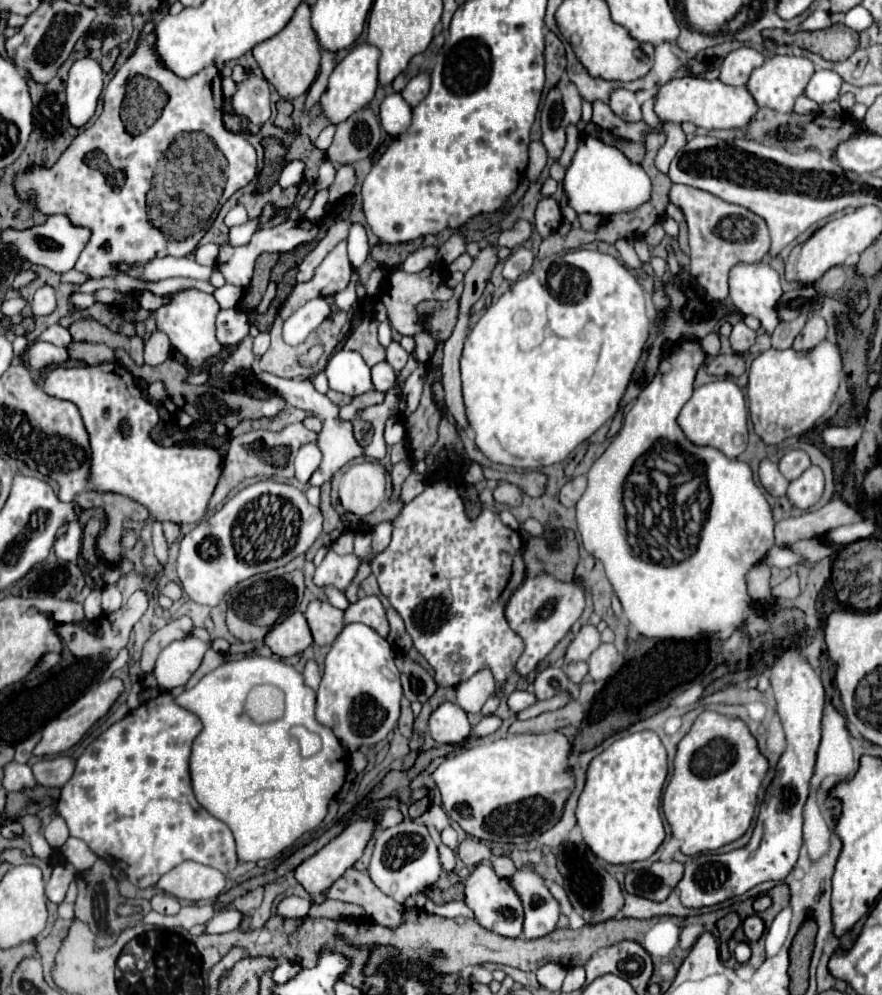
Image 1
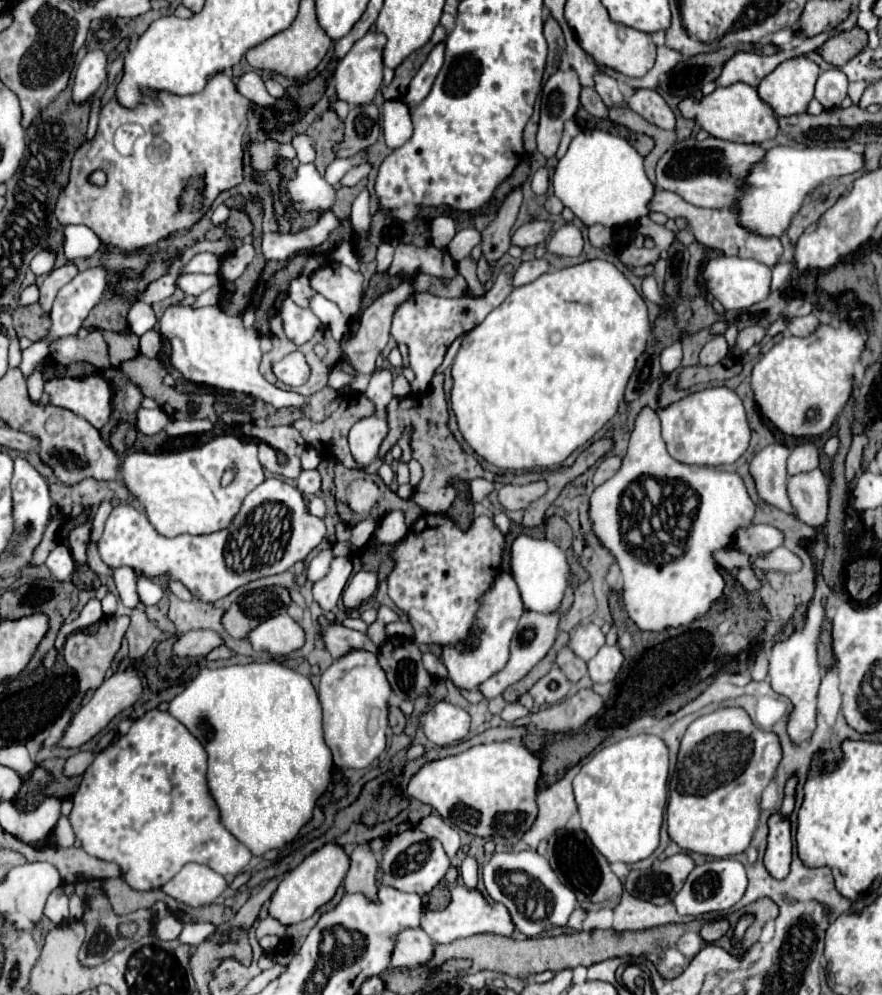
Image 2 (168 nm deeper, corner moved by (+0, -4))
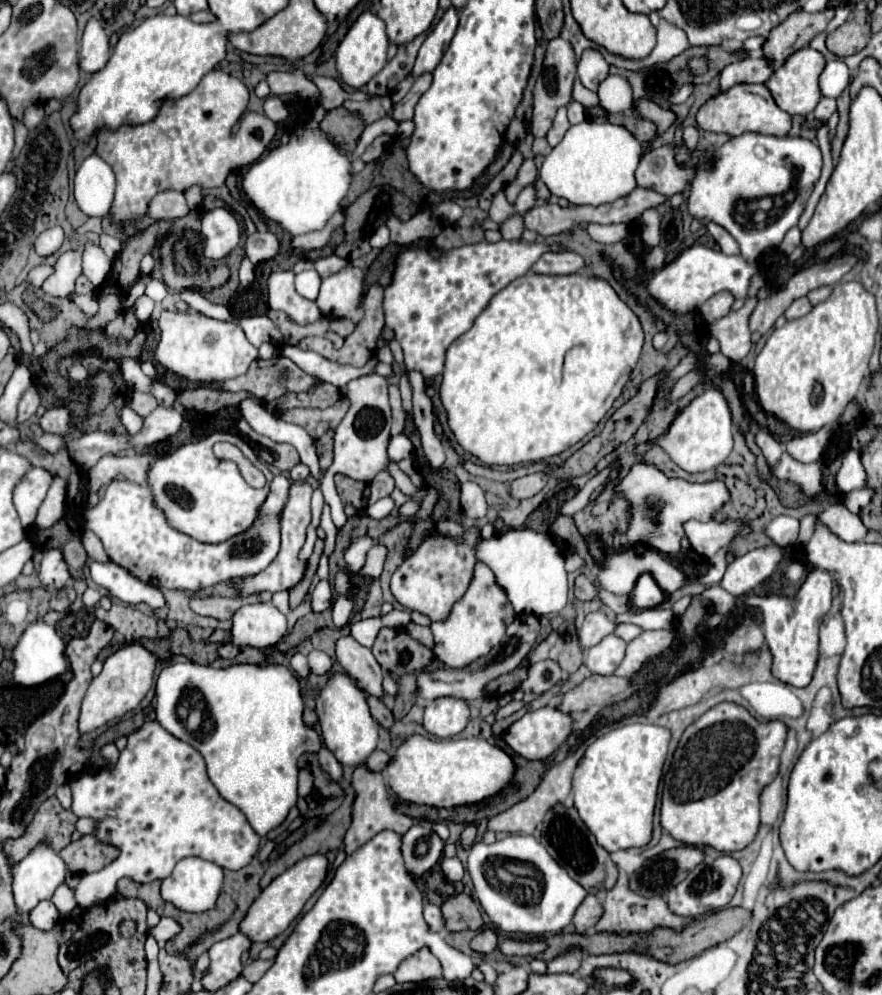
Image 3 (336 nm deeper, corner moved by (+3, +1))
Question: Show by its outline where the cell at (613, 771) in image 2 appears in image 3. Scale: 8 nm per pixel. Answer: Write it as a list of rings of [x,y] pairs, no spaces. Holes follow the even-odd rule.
[[[621,726],[597,738],[577,764],[573,774],[575,808],[589,832],[607,852],[643,848],[651,842],[657,788],[669,738],[669,730],[661,726]]]

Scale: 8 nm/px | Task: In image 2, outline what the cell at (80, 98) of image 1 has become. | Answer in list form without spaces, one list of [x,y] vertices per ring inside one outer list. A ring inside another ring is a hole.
[[[100,49],[88,51],[84,59],[78,65],[76,77],[74,77],[74,89],[72,97],[76,103],[86,103],[94,97],[94,93],[100,89],[100,85],[106,81],[106,53]]]

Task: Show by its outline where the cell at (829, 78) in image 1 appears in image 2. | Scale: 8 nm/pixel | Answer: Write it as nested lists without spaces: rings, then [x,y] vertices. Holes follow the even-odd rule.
[[[840,69],[822,71],[816,81],[816,99],[824,105],[824,109],[840,107],[848,91],[848,77]]]

